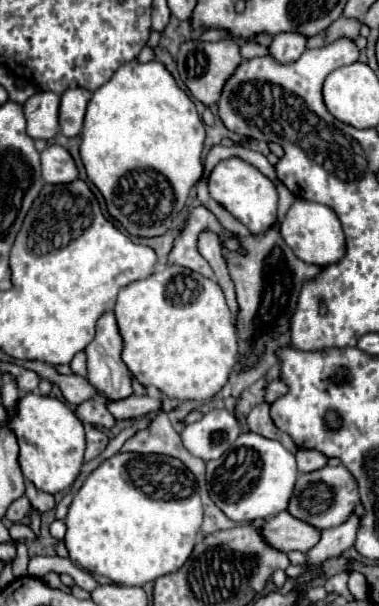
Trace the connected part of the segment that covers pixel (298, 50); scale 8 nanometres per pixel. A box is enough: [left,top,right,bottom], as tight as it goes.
[269,33,305,63]

